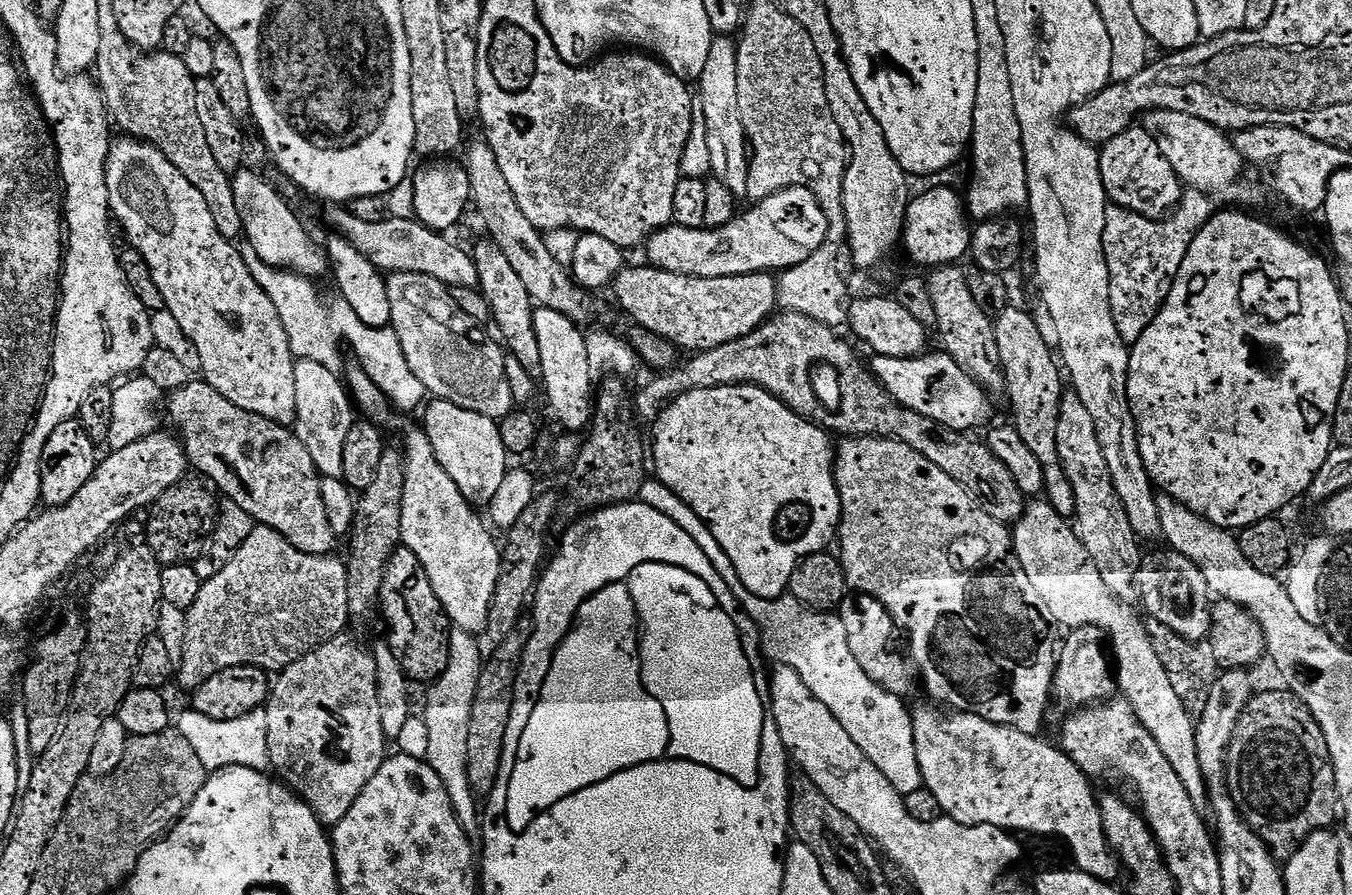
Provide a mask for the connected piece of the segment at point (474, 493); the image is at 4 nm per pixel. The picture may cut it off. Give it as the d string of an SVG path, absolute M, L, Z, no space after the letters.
M433 399L431 403L423 409L422 427L430 438L430 446L434 446L438 462L442 462L442 470L454 478L454 486L462 490L469 504L491 504L510 467L508 451L502 446L499 423L482 414L474 414L474 410L462 410L462 406L454 406L454 402Z

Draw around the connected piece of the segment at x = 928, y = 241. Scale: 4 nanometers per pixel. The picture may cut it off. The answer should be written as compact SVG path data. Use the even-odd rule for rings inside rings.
M946 187L932 188L909 201L904 220L902 246L909 256L925 268L947 267L967 257L972 245L972 226L963 197Z

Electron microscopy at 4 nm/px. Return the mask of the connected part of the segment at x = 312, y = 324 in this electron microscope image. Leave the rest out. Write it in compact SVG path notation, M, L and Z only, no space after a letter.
M246 242L239 245L239 250L254 282L258 282L258 286L266 290L266 298L274 302L274 310L278 310L278 318L282 318L282 330L286 330L286 338L296 360L310 359L326 366L331 372L339 373L340 343L345 340L352 347L353 354L360 359L357 360L359 367L364 368L366 374L380 387L393 409L401 408L404 412L412 412L425 403L426 393L422 382L414 378L406 362L406 354L402 354L402 342L398 342L398 334L391 326L366 326L366 322L358 322L358 314L350 310L345 300L336 298L333 299L333 304L327 304L309 277L297 276L283 268L271 268L269 264L262 262L262 258L258 258L258 254L254 254L254 246Z

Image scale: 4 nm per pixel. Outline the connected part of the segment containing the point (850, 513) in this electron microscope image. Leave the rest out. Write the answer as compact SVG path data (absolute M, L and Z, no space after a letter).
M844 438L838 444L838 483L840 486L840 527L838 529L838 545L840 544L840 552L838 551L838 559L841 566L844 568L844 575L848 577L849 585L854 586L855 591L860 594L870 594L876 600L882 602L882 606L888 608L893 620L896 622L896 627L901 633L904 632L912 639L912 656L910 652L910 660L918 671L924 675L924 680L928 683L928 692L932 696L936 696L935 703L940 706L947 706L949 709L958 712L974 712L978 718L986 718L993 720L996 724L1002 726L1010 726L1014 730L1022 730L1022 734L1030 734L1031 736L1039 737L1040 732L1040 712L1044 712L1048 708L1048 700L1050 704L1050 682L1056 673L1056 662L1058 659L1058 644L1057 641L1048 640L1048 628L1050 629L1050 621L1047 615L1042 614L1042 605L1038 594L1032 591L1030 586L1030 578L1024 576L1024 572L1016 563L1016 554L1010 550L1010 532L1007 527L999 524L998 521L992 520L990 514L986 514L982 510L982 506L976 504L976 500L969 496L965 488L961 488L958 482L954 482L950 478L950 474L942 474L936 471L932 464L926 462L926 458L922 458L918 454L918 450L910 450L905 448L902 442L897 440L882 440L879 438Z

